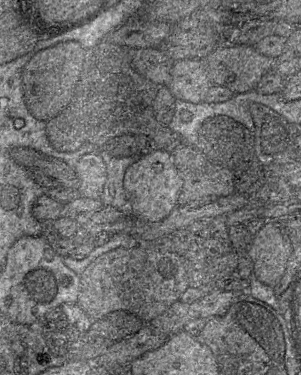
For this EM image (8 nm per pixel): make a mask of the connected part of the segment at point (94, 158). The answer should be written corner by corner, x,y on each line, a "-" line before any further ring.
100,153
84,154
75,165
80,179
80,197
101,199
107,180
107,167

